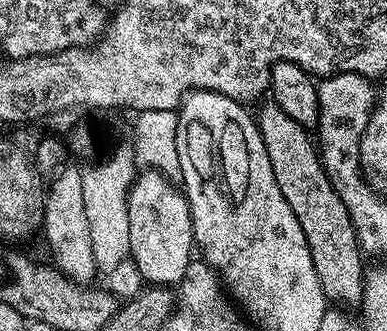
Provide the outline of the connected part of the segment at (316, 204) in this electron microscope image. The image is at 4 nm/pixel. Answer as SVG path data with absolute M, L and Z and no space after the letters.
M265 104L255 113L257 130L261 132L263 147L267 147L267 159L271 159L275 183L279 183L283 199L287 199L287 207L295 211L295 219L299 219L299 227L303 227L307 247L311 247L315 275L319 275L319 283L330 302L341 307L360 306L367 265L361 262L363 250L357 244L357 232L351 223L351 215L321 166L319 149L310 130L295 123L295 119L291 119L291 115L284 113L279 106Z

